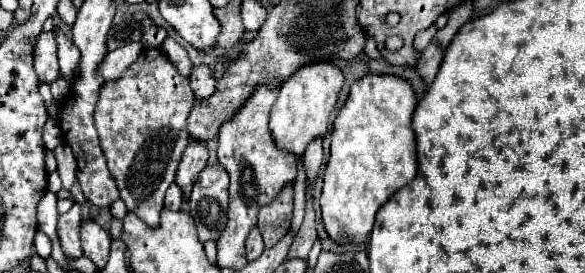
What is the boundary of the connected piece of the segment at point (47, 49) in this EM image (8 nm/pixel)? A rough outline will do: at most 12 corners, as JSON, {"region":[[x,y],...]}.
{"region":[[54,34],[34,40],[34,68],[40,82],[58,78]]}

